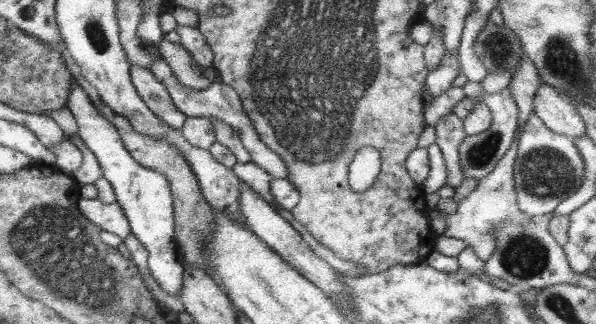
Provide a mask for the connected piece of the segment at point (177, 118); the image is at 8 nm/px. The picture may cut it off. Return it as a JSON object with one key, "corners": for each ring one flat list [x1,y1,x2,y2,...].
{"corners":[[131,66,130,77,138,95,143,102,159,117,174,129,183,126,187,116,177,110,166,86,159,82,147,68]]}

